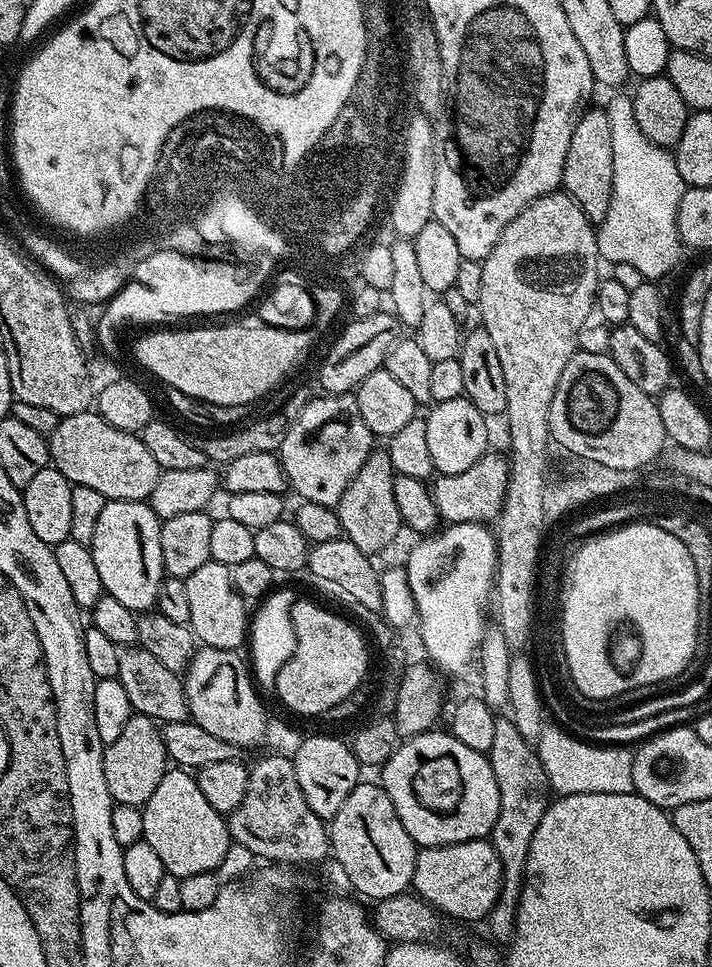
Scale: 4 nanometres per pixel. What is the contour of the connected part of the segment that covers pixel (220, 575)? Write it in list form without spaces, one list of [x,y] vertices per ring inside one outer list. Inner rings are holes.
[[[209,560],[206,566],[194,570],[184,581],[186,594],[190,605],[191,627],[195,639],[205,648],[221,648],[227,652],[239,649],[249,635],[250,610],[249,605],[234,590],[232,574],[225,564]]]

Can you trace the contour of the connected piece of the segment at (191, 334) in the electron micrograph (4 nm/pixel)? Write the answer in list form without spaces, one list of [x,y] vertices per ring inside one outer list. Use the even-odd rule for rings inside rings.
[[[257,323],[257,328],[247,328],[244,324],[224,324],[221,326],[221,328],[188,328],[185,330],[185,332],[152,332],[149,334],[149,336],[144,336],[141,338],[140,341],[136,344],[136,356],[138,359],[140,359],[140,364],[142,367],[145,368],[148,372],[153,372],[154,375],[157,376],[158,379],[161,380],[161,385],[164,386],[170,386],[170,387],[176,387],[178,390],[183,392],[186,395],[192,396],[196,400],[203,400],[206,403],[214,403],[214,404],[221,404],[222,406],[238,406],[239,404],[248,404],[248,405],[255,405],[255,400],[259,398],[259,396],[264,396],[267,394],[268,391],[271,390],[272,387],[275,386],[276,383],[279,382],[280,379],[283,378],[284,375],[287,374],[288,371],[291,370],[292,367],[295,366],[296,363],[300,360],[300,355],[303,354],[304,351],[308,348],[308,335],[309,333],[307,331],[296,331],[294,329],[282,329],[282,328],[272,328],[268,327],[267,325],[263,323]]]

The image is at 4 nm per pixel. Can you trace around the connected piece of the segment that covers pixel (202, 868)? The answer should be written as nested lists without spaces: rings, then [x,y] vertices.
[[[179,766],[169,767],[162,782],[158,782],[154,794],[150,794],[150,798],[142,805],[142,830],[144,831],[143,840],[158,853],[165,873],[170,876],[183,878],[190,874],[216,872],[219,864],[228,856],[230,837],[227,819],[218,810],[214,810],[210,802],[206,802],[202,790],[198,790],[195,775]]]

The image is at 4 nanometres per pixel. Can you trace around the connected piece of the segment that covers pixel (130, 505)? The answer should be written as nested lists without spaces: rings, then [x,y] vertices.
[[[110,500],[102,506],[90,545],[105,593],[137,614],[155,609],[160,584],[165,578],[162,562],[161,519],[151,503],[143,500]]]

